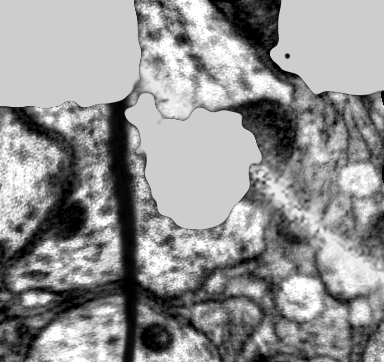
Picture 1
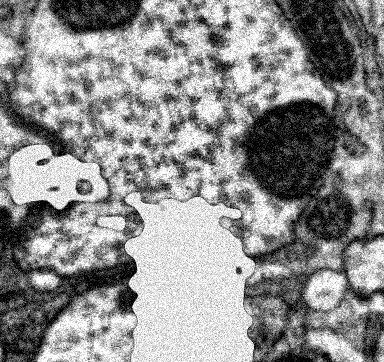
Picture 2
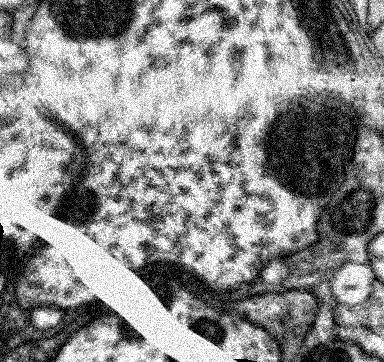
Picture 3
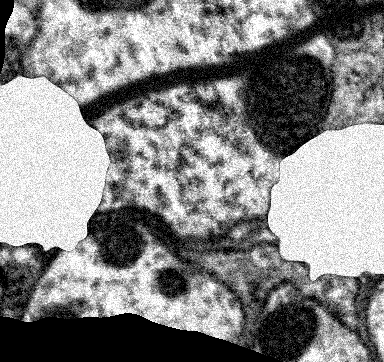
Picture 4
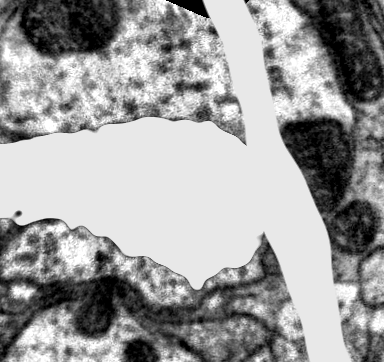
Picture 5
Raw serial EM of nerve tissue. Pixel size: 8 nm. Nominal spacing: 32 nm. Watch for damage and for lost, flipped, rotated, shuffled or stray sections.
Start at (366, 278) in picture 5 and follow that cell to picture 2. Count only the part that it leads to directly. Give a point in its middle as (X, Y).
(372, 266)

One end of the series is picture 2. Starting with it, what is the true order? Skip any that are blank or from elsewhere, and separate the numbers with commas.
2, 3, 1, 5, 4

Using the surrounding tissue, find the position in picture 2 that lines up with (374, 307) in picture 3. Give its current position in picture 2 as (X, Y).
(345, 315)

